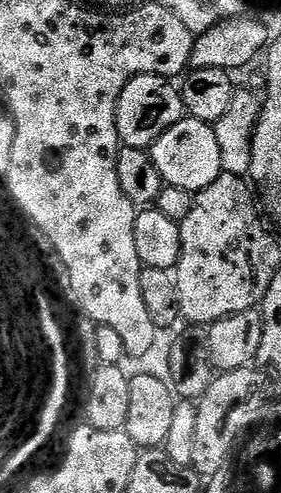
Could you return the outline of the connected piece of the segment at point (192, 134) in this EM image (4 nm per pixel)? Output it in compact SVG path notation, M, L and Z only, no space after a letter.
M192 117L180 119L163 137L148 148L149 155L155 161L155 169L163 177L165 184L184 191L198 192L207 189L223 174L223 153L219 153L219 137L215 137L215 126Z

